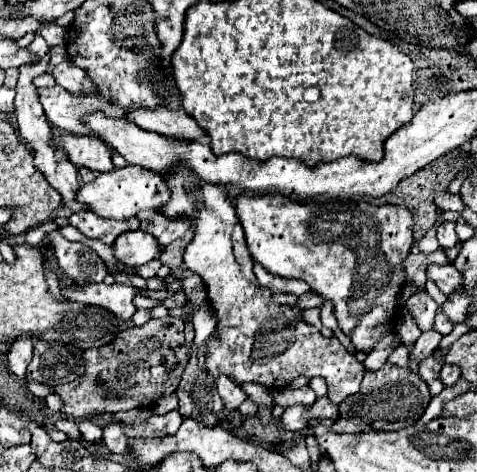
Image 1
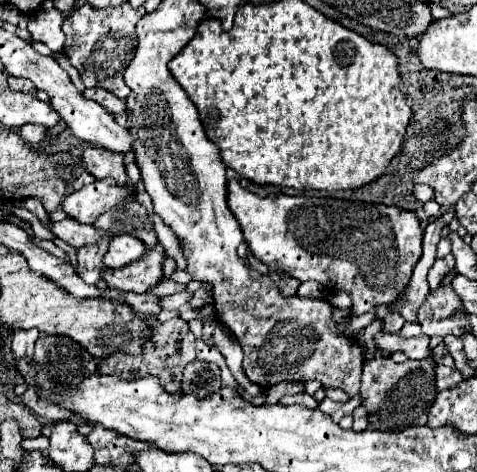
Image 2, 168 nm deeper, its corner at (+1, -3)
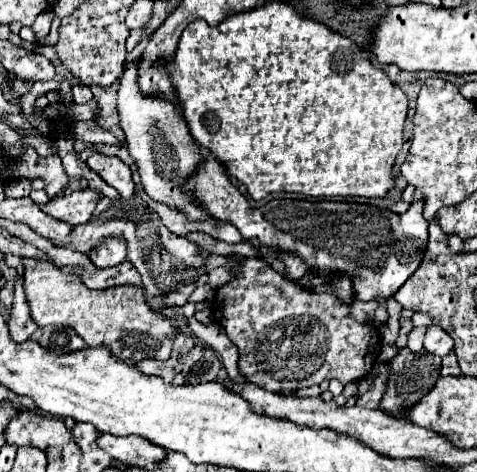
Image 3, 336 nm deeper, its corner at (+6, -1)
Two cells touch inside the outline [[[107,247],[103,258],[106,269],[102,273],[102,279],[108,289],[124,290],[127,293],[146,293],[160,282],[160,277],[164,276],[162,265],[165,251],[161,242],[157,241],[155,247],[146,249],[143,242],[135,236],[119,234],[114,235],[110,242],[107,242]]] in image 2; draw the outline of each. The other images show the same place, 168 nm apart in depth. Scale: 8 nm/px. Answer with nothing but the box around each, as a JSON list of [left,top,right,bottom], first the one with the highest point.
[[103,234,146,270],[102,241,164,293]]

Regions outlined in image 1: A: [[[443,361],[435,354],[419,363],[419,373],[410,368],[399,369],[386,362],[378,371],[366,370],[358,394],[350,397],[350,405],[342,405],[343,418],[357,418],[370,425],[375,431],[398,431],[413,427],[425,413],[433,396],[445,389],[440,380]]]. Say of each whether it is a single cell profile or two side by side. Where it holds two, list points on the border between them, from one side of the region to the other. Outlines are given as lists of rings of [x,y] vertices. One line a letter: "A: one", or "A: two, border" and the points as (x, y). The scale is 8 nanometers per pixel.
A: two, border (419, 373), (419, 376), (427, 384), (432, 396)

